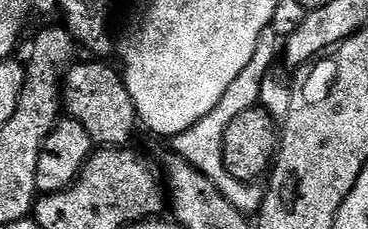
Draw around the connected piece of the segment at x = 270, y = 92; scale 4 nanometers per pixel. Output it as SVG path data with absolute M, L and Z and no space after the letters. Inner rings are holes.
M270 28L264 30L262 36L259 37L257 52L253 52L253 60L249 60L249 64L245 64L245 72L241 72L241 76L237 76L237 80L233 80L233 84L229 84L229 92L225 92L225 96L221 96L217 108L187 131L174 137L173 140L176 154L186 159L187 162L193 163L199 171L205 172L217 184L222 194L230 197L231 203L244 212L258 211L259 207L263 205L264 191L260 187L258 190L258 185L238 181L224 167L225 130L241 112L253 108L258 102L261 103L262 109L269 111L271 117L276 120L286 119L287 113L291 111L293 86L291 90L290 84L287 83L286 72L288 73L288 71L286 69L283 69L284 71L271 70L271 65L275 62L275 42L277 43L275 31Z

